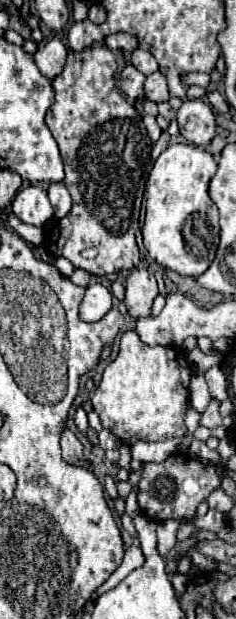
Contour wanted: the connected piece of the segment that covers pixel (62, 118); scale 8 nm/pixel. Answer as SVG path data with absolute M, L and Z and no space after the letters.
M93 45L83 51L67 51L65 69L51 81L55 101L47 111L45 123L53 133L61 159L65 165L65 179L73 207L67 217L59 219L49 229L49 249L53 257L65 257L77 269L85 269L91 275L109 275L121 269L133 269L139 263L139 247L135 243L135 229L139 229L139 209L145 179L151 167L151 139L143 129L141 115L117 89L117 63L109 47Z

